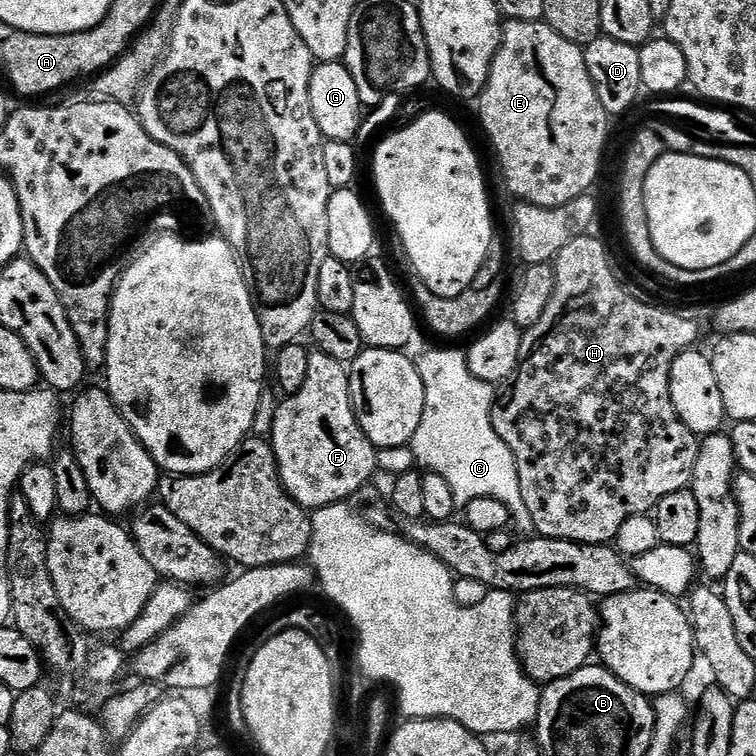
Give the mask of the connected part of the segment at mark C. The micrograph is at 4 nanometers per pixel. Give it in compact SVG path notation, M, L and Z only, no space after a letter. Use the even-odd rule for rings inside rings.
M436 348L433 352L424 352L416 360L416 369L422 374L422 386L426 390L422 423L411 442L419 467L439 472L448 482L458 506L467 506L478 498L497 500L508 508L517 533L531 533L532 519L526 502L522 502L514 454L498 438L492 425L493 385L470 374L467 355L461 349L459 352L456 348Z

